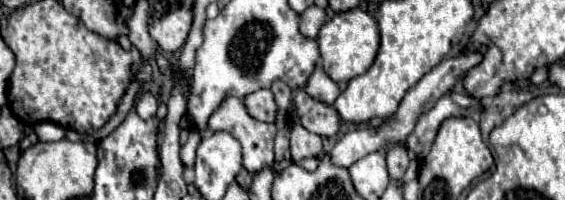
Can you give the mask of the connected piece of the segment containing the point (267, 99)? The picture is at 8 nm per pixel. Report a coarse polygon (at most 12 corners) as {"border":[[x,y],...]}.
{"border":[[270,89],[244,97],[248,113],[258,121],[274,121],[276,103]]}

